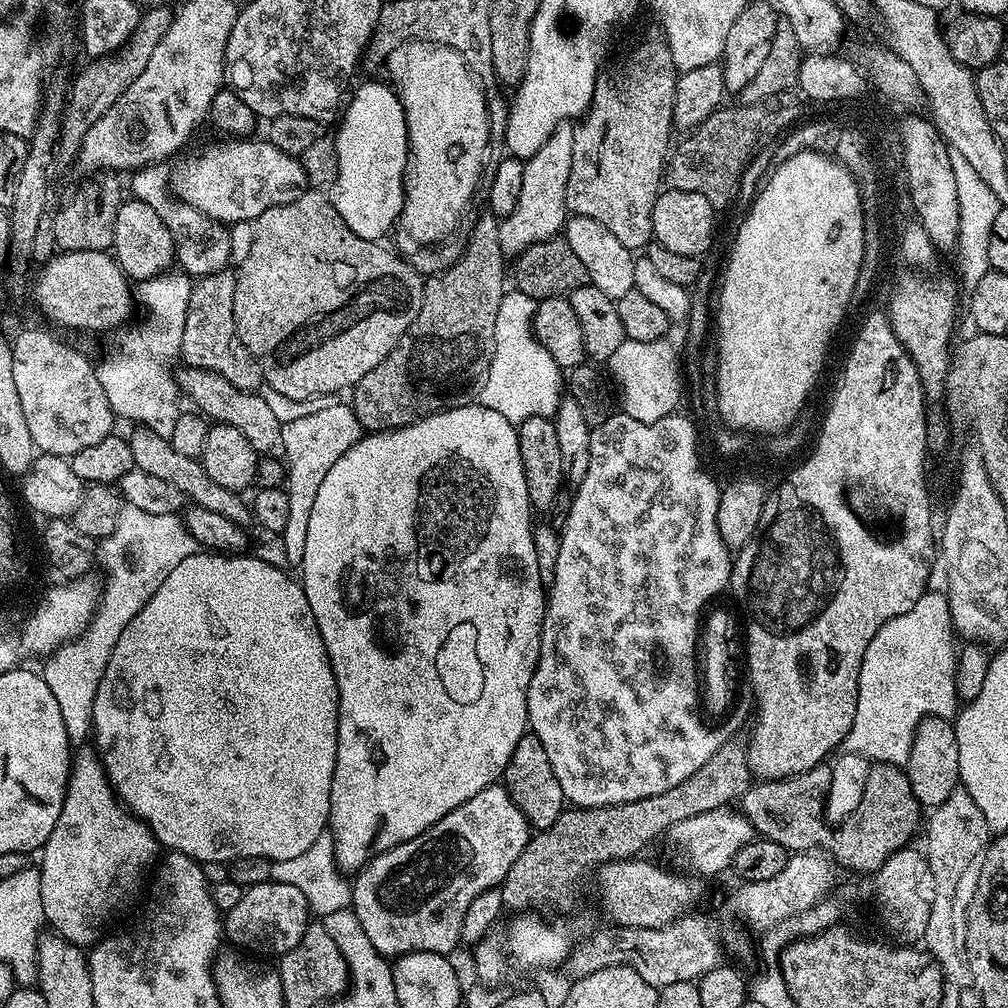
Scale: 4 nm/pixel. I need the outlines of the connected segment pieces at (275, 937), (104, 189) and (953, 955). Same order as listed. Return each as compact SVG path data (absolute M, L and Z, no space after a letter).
M270 879L267 883L249 887L242 898L238 898L234 910L223 913L224 936L232 939L237 949L249 948L260 956L279 958L294 950L302 938L309 916L308 904L301 890Z
M100 170L89 176L92 176L89 180L81 182L80 189L72 196L72 201L65 208L58 209L51 217L54 224L54 236L57 238L57 249L65 252L74 250L103 252L112 248L114 218L118 218L118 210L122 203L121 177L108 170Z
M958 786L951 792L950 798L946 798L941 806L934 808L927 817L926 827L926 846L924 852L928 858L930 872L934 874L934 894L933 909L930 910L930 918L926 923L926 930L922 939L922 944L927 951L931 952L940 961L945 971L951 972L961 966L963 967L966 954L963 950L964 928L968 919L970 902L973 901L974 894L977 892L978 878L981 877L982 866L985 860L985 849L987 848L991 832L986 826L986 820L982 815L982 810L974 803L968 791L962 786Z

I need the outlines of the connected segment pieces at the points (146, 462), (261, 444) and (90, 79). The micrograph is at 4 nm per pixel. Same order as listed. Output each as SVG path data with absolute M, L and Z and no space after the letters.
M136 426L133 429L132 436L129 435L127 441L133 465L137 469L145 471L148 475L162 478L163 482L170 483L180 490L195 507L214 510L214 514L222 514L241 526L247 525L247 520L250 520L249 505L245 501L243 504L237 493L226 490L226 486L218 486L218 482L210 479L203 463L197 457L178 454L165 437L154 434L149 428Z
M187 366L177 367L174 372L176 386L185 397L193 400L195 411L203 414L209 421L217 424L229 424L234 430L242 430L246 434L246 442L260 456L279 457L283 453L282 420L277 409L271 403L268 404L256 392L238 390L226 378L214 374L210 370L190 368Z
M162 6L147 8L141 13L134 34L128 39L127 45L107 56L91 59L90 63L69 87L68 101L64 107L64 116L60 122L60 136L57 140L57 161L64 164L79 155L86 131L98 122L102 116L134 84L135 79L146 70L150 57L154 54L154 46L158 46L162 37L169 29L173 11Z

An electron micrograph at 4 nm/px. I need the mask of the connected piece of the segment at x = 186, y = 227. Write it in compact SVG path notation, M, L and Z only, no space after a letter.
M157 162L146 168L138 168L131 173L131 195L137 200L146 202L162 222L166 222L166 230L174 238L176 251L175 263L180 264L179 271L192 278L213 276L216 272L225 271L232 260L232 236L227 227L218 220L211 220L202 210L176 199L170 194L170 168L167 163Z

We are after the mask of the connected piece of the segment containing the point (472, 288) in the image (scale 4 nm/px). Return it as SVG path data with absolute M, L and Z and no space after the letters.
M489 219L480 220L477 224L475 221L471 225L464 252L446 271L429 275L424 280L422 306L404 337L381 364L374 366L374 370L370 370L370 374L363 376L351 389L350 405L365 433L401 428L435 412L471 404L477 399L480 387L488 379L490 362L496 349L494 326L498 322L498 306L502 306L506 291L506 257L498 242L500 225L495 219Z

